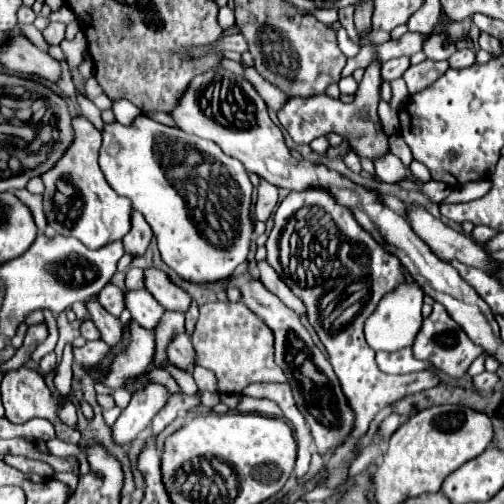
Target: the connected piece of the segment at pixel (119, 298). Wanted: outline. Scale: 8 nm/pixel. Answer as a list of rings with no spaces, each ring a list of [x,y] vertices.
[[[106,284],[100,294],[98,294],[100,304],[112,314],[112,316],[120,316],[120,312],[124,310],[124,292],[114,286],[114,284]]]

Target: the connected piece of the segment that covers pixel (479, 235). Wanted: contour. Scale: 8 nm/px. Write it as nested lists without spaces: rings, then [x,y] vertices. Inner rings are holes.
[[[475,226],[471,232],[471,236],[479,243],[484,243],[493,238],[498,232],[487,226]]]

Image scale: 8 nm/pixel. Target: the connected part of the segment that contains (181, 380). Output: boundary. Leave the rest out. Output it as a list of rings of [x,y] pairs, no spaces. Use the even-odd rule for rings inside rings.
[[[165,362],[160,367],[163,370],[168,371],[178,383],[182,392],[188,395],[195,394],[198,391],[198,387],[192,377],[192,374],[178,369],[170,362]]]

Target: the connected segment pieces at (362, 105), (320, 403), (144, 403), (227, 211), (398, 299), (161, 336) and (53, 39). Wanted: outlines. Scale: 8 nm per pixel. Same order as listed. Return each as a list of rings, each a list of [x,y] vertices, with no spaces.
[[[370,64],[364,74],[364,82],[360,82],[354,102],[344,104],[340,100],[332,100],[326,94],[322,96],[310,96],[310,98],[288,98],[286,104],[278,112],[280,124],[288,130],[294,142],[308,144],[318,136],[324,136],[328,132],[336,132],[340,136],[346,136],[350,144],[354,146],[354,152],[358,156],[376,158],[388,150],[388,138],[382,134],[382,128],[378,128],[378,102],[380,102],[380,64]]]
[[[250,272],[236,274],[228,286],[240,286],[242,302],[258,318],[262,318],[264,324],[270,326],[270,330],[274,332],[276,364],[282,368],[282,372],[288,378],[296,406],[302,412],[302,416],[306,418],[306,424],[310,426],[318,454],[328,456],[332,450],[336,450],[340,444],[344,444],[346,438],[354,430],[354,410],[350,408],[350,404],[344,396],[330,362],[314,346],[308,330],[300,324],[298,314],[294,310],[288,310],[288,306],[276,294],[266,290],[264,284],[260,284],[260,280],[254,274],[250,274]]]
[[[150,382],[142,390],[136,390],[130,404],[122,410],[120,418],[112,426],[114,440],[120,444],[130,444],[132,440],[136,440],[136,436],[150,426],[156,412],[164,408],[168,398],[170,390],[156,382]]]
[[[140,114],[130,126],[120,122],[104,124],[100,168],[108,184],[120,196],[128,198],[134,210],[144,214],[158,240],[162,260],[184,280],[196,284],[214,284],[230,278],[234,270],[246,260],[254,228],[248,216],[252,202],[252,182],[244,166],[236,158],[224,154],[218,144]]]
[[[404,282],[402,286],[398,286],[392,294],[386,294],[378,308],[372,312],[372,316],[368,318],[368,322],[364,324],[364,332],[366,332],[366,342],[370,344],[372,350],[384,350],[384,352],[394,352],[394,350],[402,350],[412,346],[416,334],[420,332],[422,326],[422,298],[424,292],[420,290],[420,286],[416,284],[408,284]]]
[[[166,310],[164,316],[160,318],[160,322],[156,324],[156,356],[154,356],[154,364],[164,362],[164,342],[168,342],[168,338],[184,332],[184,318],[186,314],[182,312],[172,312]]]
[[[48,26],[42,34],[44,34],[48,44],[58,44],[64,38],[64,28],[66,26]]]

